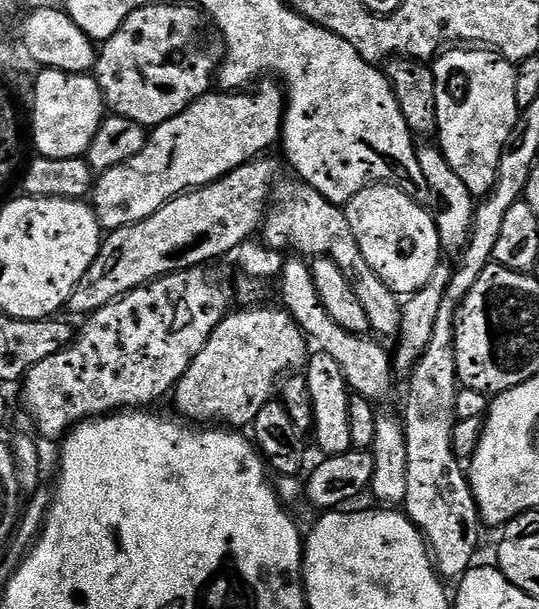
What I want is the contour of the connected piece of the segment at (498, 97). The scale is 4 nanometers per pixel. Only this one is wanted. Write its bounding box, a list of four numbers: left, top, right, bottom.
[433,46,521,198]

